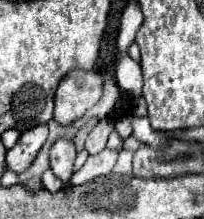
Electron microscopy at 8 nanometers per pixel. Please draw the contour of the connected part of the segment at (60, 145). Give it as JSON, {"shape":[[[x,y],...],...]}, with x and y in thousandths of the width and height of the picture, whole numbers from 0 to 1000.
{"shape":[[[275,639],[245,676],[245,767],[275,813],[294,813],[314,840],[333,840],[353,785],[363,785],[363,721],[373,721],[373,676],[363,648],[343,639]]]}

